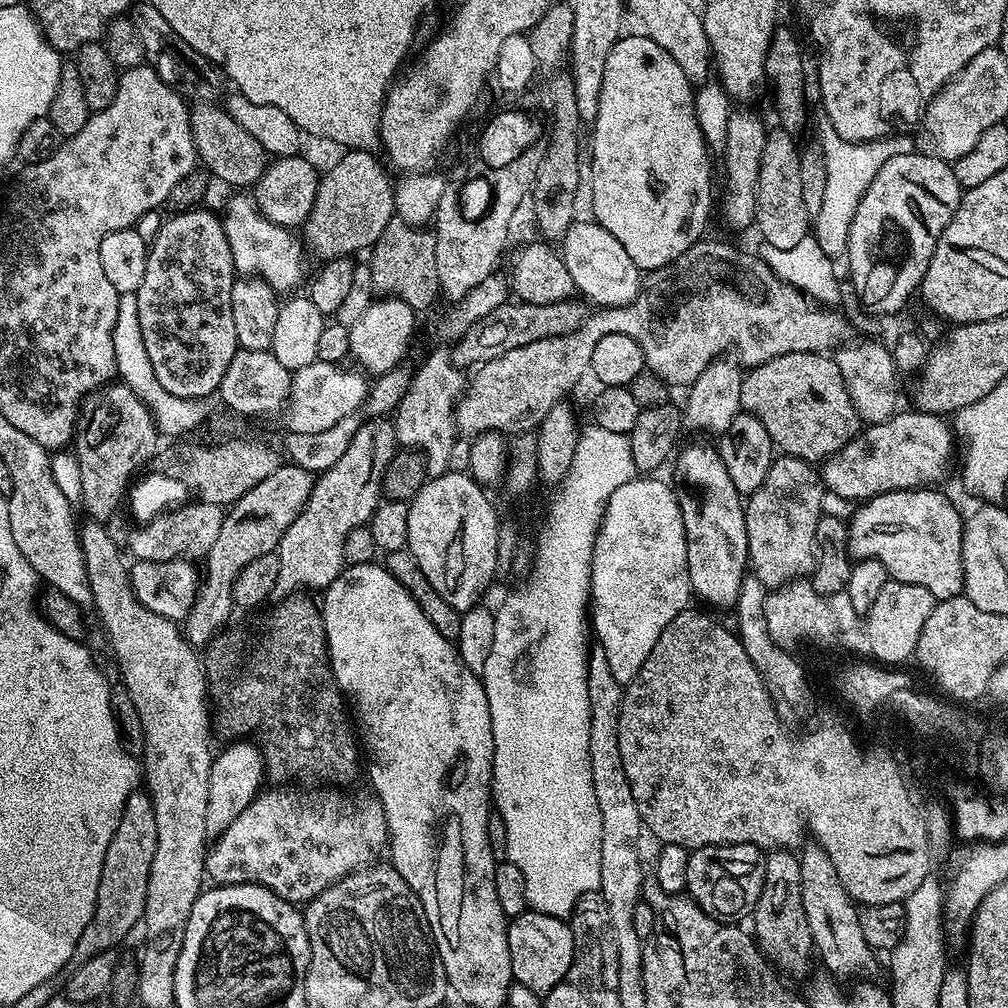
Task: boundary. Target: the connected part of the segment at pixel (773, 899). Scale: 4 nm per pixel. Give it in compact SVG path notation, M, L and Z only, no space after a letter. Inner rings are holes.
M775 850L767 853L762 894L750 913L750 919L756 927L754 939L761 953L785 977L807 974L808 963L812 958L814 960L814 945L810 926L806 926L806 910L802 910L802 870L800 857L795 851Z

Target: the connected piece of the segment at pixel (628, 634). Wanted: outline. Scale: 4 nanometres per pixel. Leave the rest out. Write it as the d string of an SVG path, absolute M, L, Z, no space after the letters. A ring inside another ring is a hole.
M634 478L630 482L626 482L622 486L618 486L618 490L614 490L614 494L610 494L608 505L604 507L604 517L600 523L600 529L596 535L596 541L592 547L592 594L590 597L590 628L598 639L598 646L606 654L606 662L610 662L610 670L614 673L614 678L621 686L626 686L638 674L638 670L642 670L642 664L649 658L654 644L658 640L658 636L662 634L670 620L676 614L689 607L690 601L693 599L693 590L690 584L690 574L687 572L687 538L686 530L683 526L682 510L679 508L677 493L674 491L671 483L663 484L660 480L652 480L656 478Z

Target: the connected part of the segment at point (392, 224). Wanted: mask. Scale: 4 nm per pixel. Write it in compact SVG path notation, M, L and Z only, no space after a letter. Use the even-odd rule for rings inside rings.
M393 218L382 230L378 242L370 249L372 255L372 284L381 297L392 297L408 303L412 309L428 308L440 296L436 237L427 227L407 224Z

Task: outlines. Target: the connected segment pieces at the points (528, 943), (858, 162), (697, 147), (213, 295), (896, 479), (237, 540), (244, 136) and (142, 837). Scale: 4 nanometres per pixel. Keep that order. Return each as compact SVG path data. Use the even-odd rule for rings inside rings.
M526 910L508 921L510 942L510 966L513 981L526 986L534 993L546 994L566 978L574 958L574 934L567 919L545 912Z
M827 122L821 123L819 151L824 153L826 162L826 195L822 197L822 210L811 221L810 232L816 237L818 246L833 262L847 257L848 239L850 238L850 222L854 222L854 210L858 210L858 202L866 194L870 182L891 156L899 152L909 151L910 144L904 138L885 138L871 142L853 142L842 138Z
M637 34L637 36L621 35L617 40L614 50L610 50L610 58L606 58L606 74L602 74L602 90L598 98L598 114L592 132L592 212L596 223L601 224L618 242L622 242L622 250L630 254L630 258L641 270L655 270L664 268L670 262L674 262L690 246L694 246L705 235L704 227L708 224L708 215L714 212L714 192L712 196L712 160L708 143L704 141L702 130L698 126L698 114L696 113L696 94L692 81L686 78L682 66L658 46L649 36Z
M191 208L185 212L175 213L170 219L163 221L160 231L149 245L146 262L146 273L142 278L142 285L134 294L138 302L138 324L142 331L143 346L146 347L146 354L150 357L150 364L154 369L154 376L161 383L162 388L174 394L175 397L184 399L202 398L213 395L219 391L222 377L226 374L226 369L230 366L233 356L239 349L237 335L235 333L233 304L231 295L233 294L233 282L236 279L236 271L233 266L233 252L230 250L229 240L225 234L223 221L207 208Z
M897 411L896 415L881 424L869 424L862 434L857 434L842 450L838 450L827 460L823 461L819 469L820 479L825 487L834 494L840 494L853 502L863 502L874 498L878 494L886 494L894 490L907 488L926 488L939 485L939 480L948 472L952 464L952 440L954 432L943 415L935 412Z
M291 462L281 463L274 474L262 478L258 486L254 486L224 513L222 530L218 530L218 538L214 538L214 546L210 546L207 556L202 560L202 579L198 585L196 601L188 616L182 621L185 640L196 650L211 644L215 636L229 627L228 619L234 613L232 591L238 574L254 558L262 558L262 554L276 552L280 540L286 534L290 522L298 518L298 514L306 506L312 493L313 473L299 468Z
M196 102L196 105L191 105L188 117L199 163L215 179L217 176L222 183L229 184L232 190L248 190L256 184L258 178L262 178L270 157L262 142L258 142L250 133L242 130L234 118L230 118L227 107L220 105L219 108L216 102Z
M134 791L130 798L126 798L118 830L114 830L114 838L110 838L110 846L106 850L106 858L102 858L102 878L98 882L94 914L86 930L82 930L78 946L74 946L71 959L73 965L86 962L86 958L94 958L94 954L119 949L119 944L135 928L137 931L138 925L144 919L146 886L150 882L150 862L154 862L154 850L157 846L158 830L154 826L152 798L147 791Z

